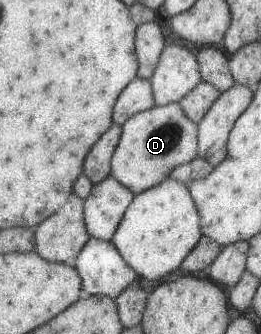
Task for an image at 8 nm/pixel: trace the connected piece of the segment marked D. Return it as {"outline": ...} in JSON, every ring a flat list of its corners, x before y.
{"outline":[[176,102,154,105,151,109,136,113,121,126,118,142,111,154,110,176,132,194,156,186,169,177,174,167,195,159,196,133,197,126,185,117]]}

